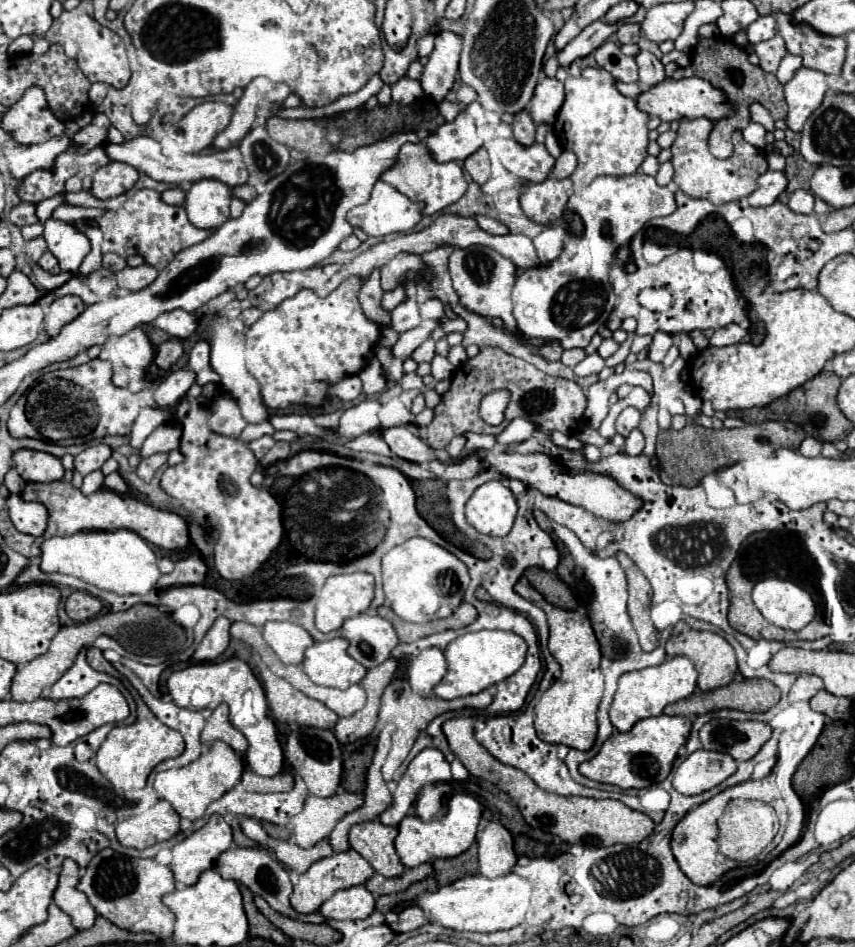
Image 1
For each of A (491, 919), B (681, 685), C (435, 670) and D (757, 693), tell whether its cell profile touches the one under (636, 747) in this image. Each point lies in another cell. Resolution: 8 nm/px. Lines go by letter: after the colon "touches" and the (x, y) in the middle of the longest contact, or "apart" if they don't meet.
A: apart
B: touches (636, 722)
C: apart
D: touches (677, 715)

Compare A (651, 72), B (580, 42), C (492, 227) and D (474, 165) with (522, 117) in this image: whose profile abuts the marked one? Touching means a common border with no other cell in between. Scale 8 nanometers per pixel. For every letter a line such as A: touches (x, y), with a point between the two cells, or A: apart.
A: apart
B: apart
C: apart
D: apart

